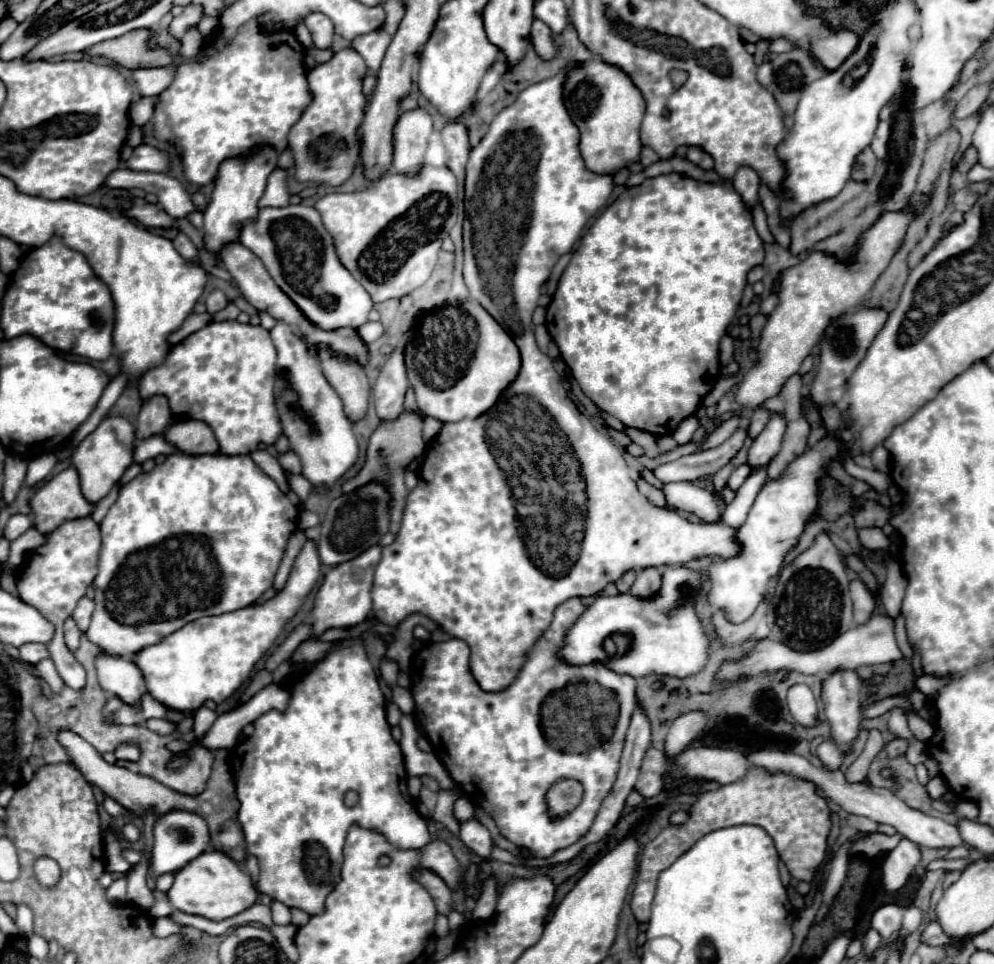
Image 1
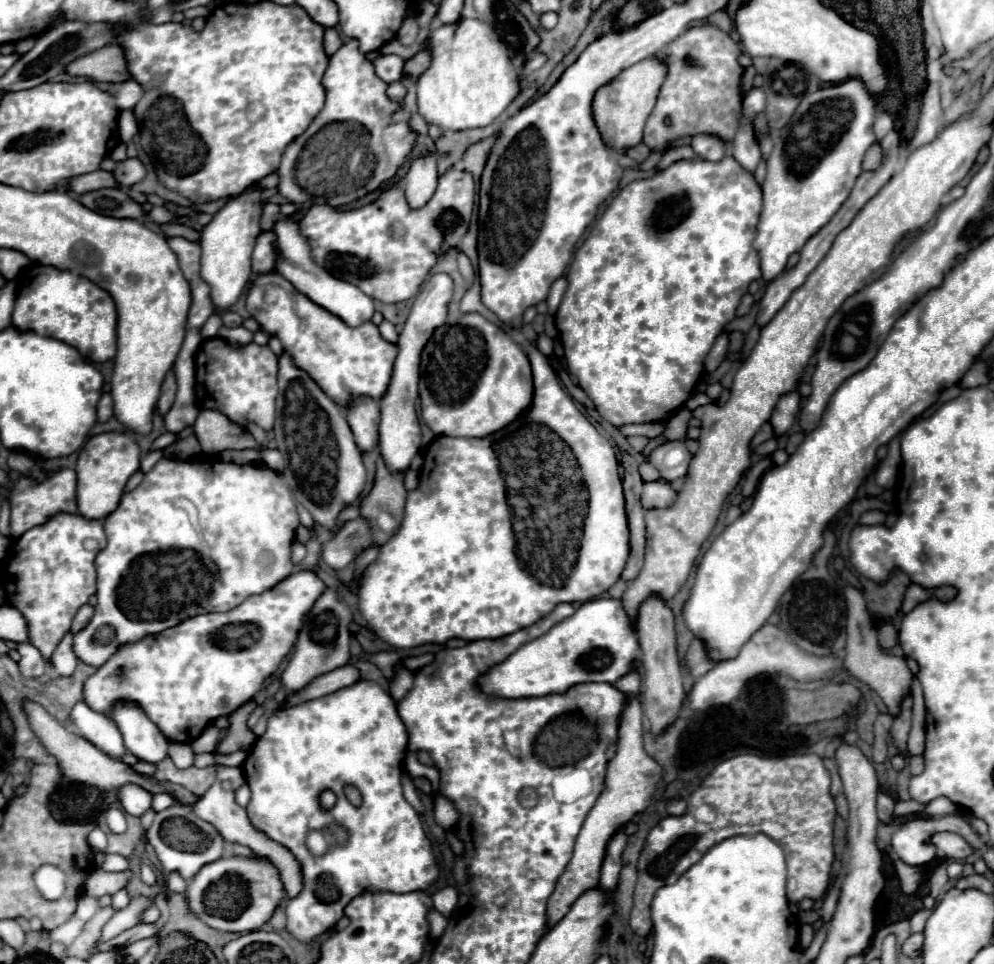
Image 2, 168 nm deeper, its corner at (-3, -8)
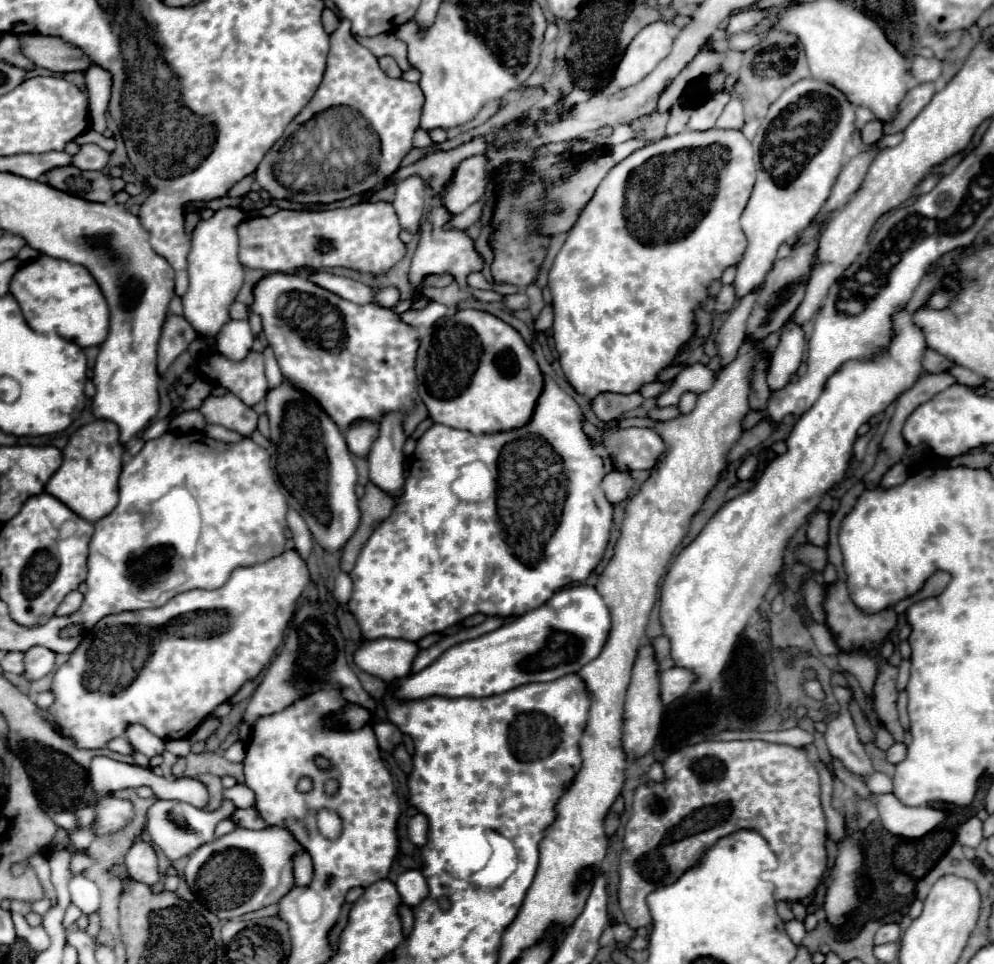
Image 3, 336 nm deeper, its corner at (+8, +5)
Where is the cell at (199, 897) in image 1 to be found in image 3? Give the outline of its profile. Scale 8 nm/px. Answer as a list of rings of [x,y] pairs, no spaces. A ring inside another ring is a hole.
[[[237,827],[233,833],[195,849],[187,861],[183,877],[197,899],[225,921],[279,903],[279,899],[293,887],[291,857],[299,851],[303,851],[303,847],[287,829],[267,827],[263,831],[251,831]]]

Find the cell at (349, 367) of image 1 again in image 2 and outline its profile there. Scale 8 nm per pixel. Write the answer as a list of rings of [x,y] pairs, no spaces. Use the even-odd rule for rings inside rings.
[[[358,398],[348,408],[348,424],[352,428],[356,446],[362,452],[370,452],[378,444],[380,404],[372,398]]]

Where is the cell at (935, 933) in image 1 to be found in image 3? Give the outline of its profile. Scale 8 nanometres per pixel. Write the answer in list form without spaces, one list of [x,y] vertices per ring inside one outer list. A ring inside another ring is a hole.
[[[889,923],[877,931],[875,943],[891,943],[891,941],[899,941],[899,937],[901,937],[901,927],[897,923]]]

